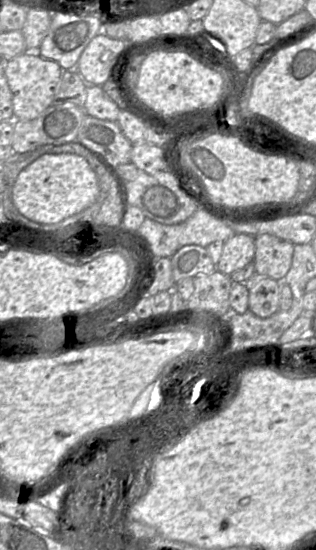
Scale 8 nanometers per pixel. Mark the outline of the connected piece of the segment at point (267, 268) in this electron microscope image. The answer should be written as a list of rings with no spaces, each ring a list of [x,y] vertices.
[[[274,235],[255,236],[254,265],[257,276],[283,281],[290,270],[295,245]]]

